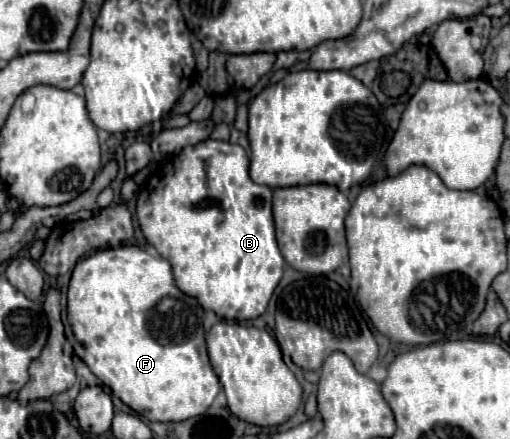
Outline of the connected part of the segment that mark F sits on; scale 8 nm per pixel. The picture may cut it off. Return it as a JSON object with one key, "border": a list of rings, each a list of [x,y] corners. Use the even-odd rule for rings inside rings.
{"border":[[[123,244],[115,248],[98,249],[92,255],[80,259],[68,285],[66,312],[72,330],[66,338],[72,344],[74,353],[98,379],[102,379],[104,385],[110,387],[118,399],[122,399],[133,412],[146,417],[148,421],[170,423],[202,415],[218,395],[220,381],[210,367],[204,343],[204,309],[194,299],[188,299],[180,293],[174,283],[170,263],[162,259],[152,246]],[[164,297],[184,301],[174,303],[160,329],[154,327],[154,311]]]}

